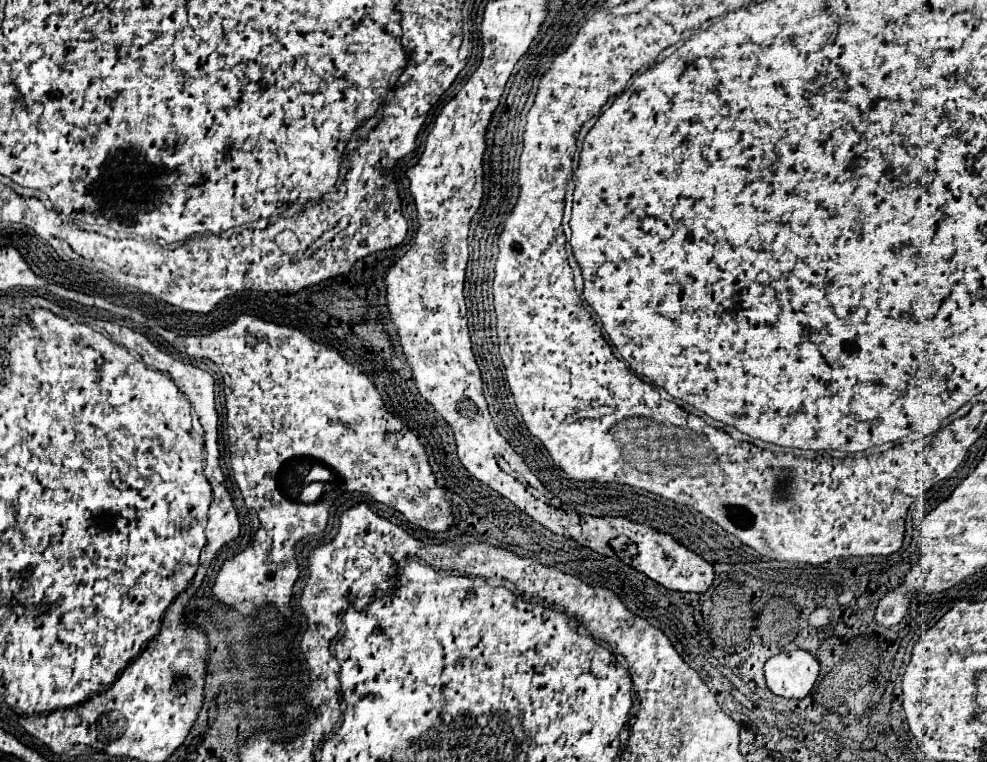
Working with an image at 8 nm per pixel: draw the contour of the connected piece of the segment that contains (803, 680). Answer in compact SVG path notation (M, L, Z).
M792 650L772 656L764 664L764 678L772 694L788 700L802 700L812 690L818 670L818 660L812 654Z

